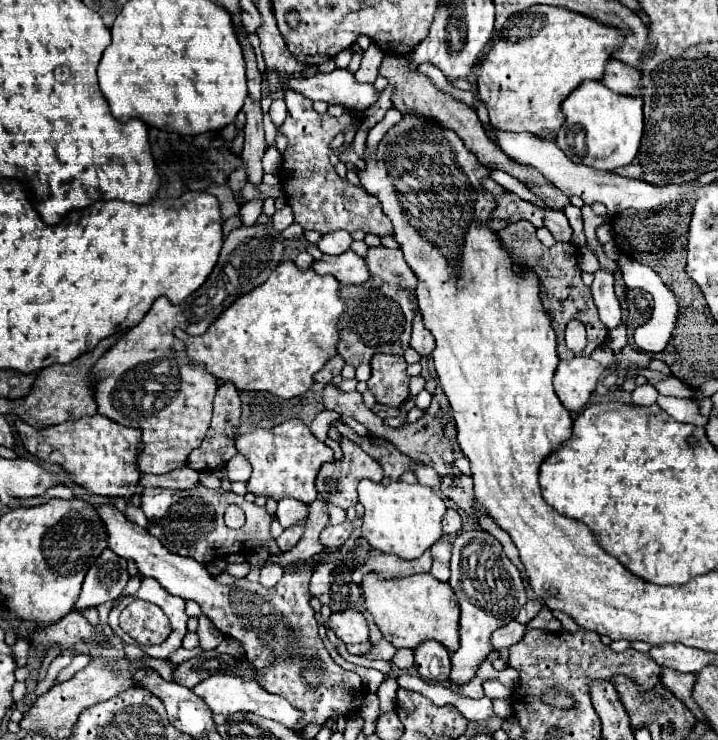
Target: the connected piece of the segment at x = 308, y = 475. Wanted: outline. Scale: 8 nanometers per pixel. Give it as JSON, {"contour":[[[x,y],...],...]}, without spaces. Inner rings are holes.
{"contour":[[[287,419],[273,429],[253,427],[249,433],[235,435],[235,447],[253,467],[247,491],[253,495],[273,497],[275,501],[293,497],[303,503],[311,503],[317,499],[315,475],[323,463],[333,461],[333,449],[319,441],[301,419]]]}

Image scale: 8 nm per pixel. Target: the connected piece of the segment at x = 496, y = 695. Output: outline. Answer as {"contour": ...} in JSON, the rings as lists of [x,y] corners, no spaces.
{"contour":[[[491,679],[491,681],[485,681],[483,683],[483,689],[485,689],[485,695],[489,697],[489,699],[509,699],[511,697],[511,693],[497,681],[497,679]]]}

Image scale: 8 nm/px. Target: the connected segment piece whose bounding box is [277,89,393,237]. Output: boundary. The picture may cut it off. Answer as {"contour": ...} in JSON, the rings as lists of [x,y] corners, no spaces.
{"contour":[[[285,89],[283,99],[287,103],[287,119],[277,131],[287,137],[287,149],[281,151],[279,179],[283,193],[287,197],[287,205],[293,209],[295,221],[303,229],[315,229],[319,233],[331,233],[337,229],[353,233],[361,229],[365,233],[373,233],[379,237],[393,235],[391,221],[383,213],[381,203],[363,187],[355,187],[349,181],[341,179],[329,161],[329,145],[333,137],[345,133],[345,129],[349,129],[351,125],[359,129],[363,117],[353,117],[349,113],[343,113],[341,117],[331,117],[329,113],[321,115],[313,109],[311,99],[293,89]]]}

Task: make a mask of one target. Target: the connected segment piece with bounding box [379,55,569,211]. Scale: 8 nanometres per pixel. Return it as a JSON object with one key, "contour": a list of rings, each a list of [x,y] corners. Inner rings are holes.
{"contour":[[[387,55],[387,57],[383,59],[381,67],[379,67],[379,75],[387,77],[389,83],[395,85],[395,91],[393,91],[393,97],[391,97],[391,99],[393,99],[393,105],[395,105],[401,113],[409,113],[409,115],[413,113],[413,115],[419,115],[419,117],[429,117],[429,119],[435,119],[441,127],[455,131],[455,133],[461,137],[461,141],[465,143],[465,147],[467,147],[471,153],[477,155],[477,159],[479,159],[481,165],[493,167],[493,169],[501,169],[501,171],[505,171],[505,173],[517,177],[517,179],[523,181],[523,183],[531,189],[531,193],[537,195],[547,207],[557,209],[557,211],[563,211],[563,209],[569,205],[569,197],[567,197],[567,195],[563,195],[563,193],[561,193],[557,187],[553,187],[549,181],[535,181],[535,179],[533,179],[533,175],[535,175],[533,169],[523,167],[523,165],[515,163],[513,159],[509,159],[509,157],[487,137],[487,133],[485,133],[485,129],[483,129],[483,125],[481,125],[481,121],[479,121],[475,109],[471,109],[471,107],[463,105],[461,101],[457,101],[457,99],[453,99],[453,97],[449,97],[449,95],[437,91],[435,85],[433,85],[427,77],[423,77],[423,75],[419,75],[419,73],[409,73],[409,61],[407,61],[407,57]]]}

